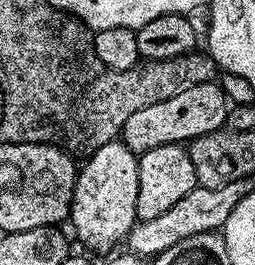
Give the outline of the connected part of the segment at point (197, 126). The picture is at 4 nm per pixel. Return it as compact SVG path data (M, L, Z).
M219 82L199 83L194 89L185 89L167 101L158 101L146 109L135 111L122 125L119 138L137 157L145 155L158 145L187 145L193 139L221 130L228 121L230 102Z

